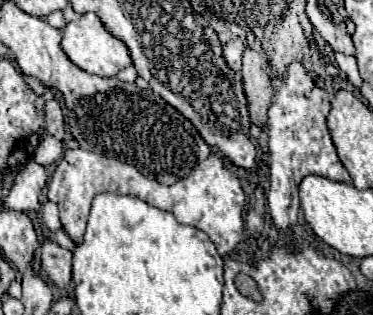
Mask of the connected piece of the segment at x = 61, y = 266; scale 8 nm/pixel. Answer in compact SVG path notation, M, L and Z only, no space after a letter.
M44 241L42 269L52 283L56 283L58 287L68 287L72 275L72 253L60 247L56 241Z

